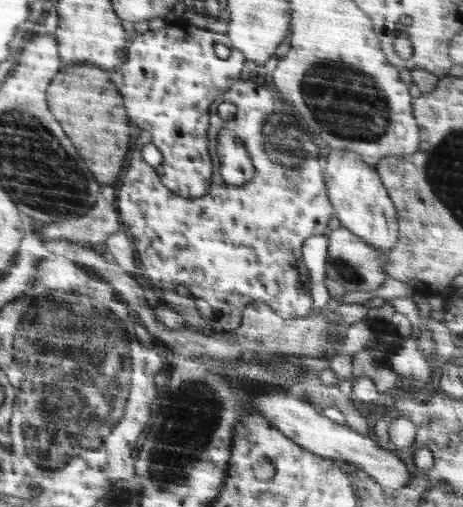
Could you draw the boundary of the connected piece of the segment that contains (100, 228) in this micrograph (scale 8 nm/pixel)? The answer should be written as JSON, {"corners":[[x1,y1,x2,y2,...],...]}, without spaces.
{"corners":[[103,197,96,201,92,207,92,213,87,213,81,219,71,219,55,225,45,225,37,229,41,238,67,239,71,243,93,247,103,243,109,235,117,233,122,225,119,225,120,216,116,205,109,204]]}

